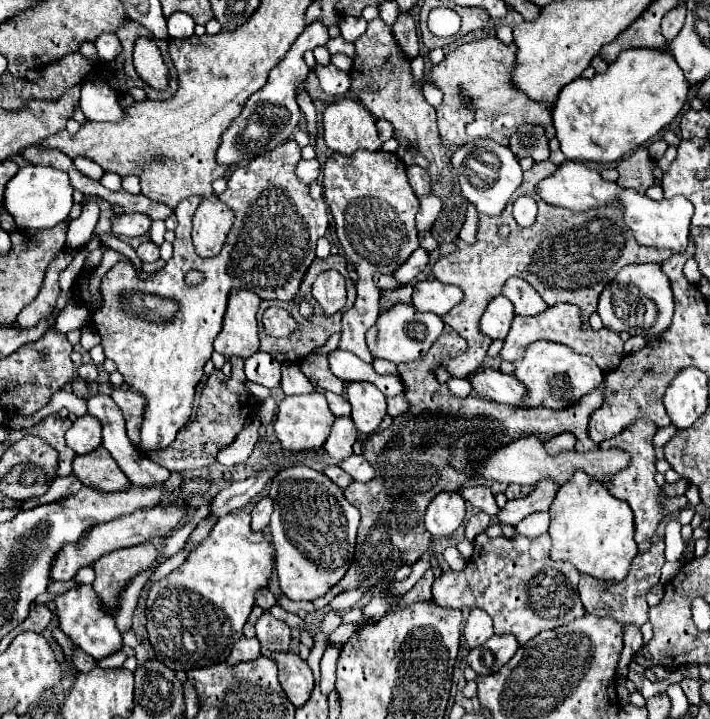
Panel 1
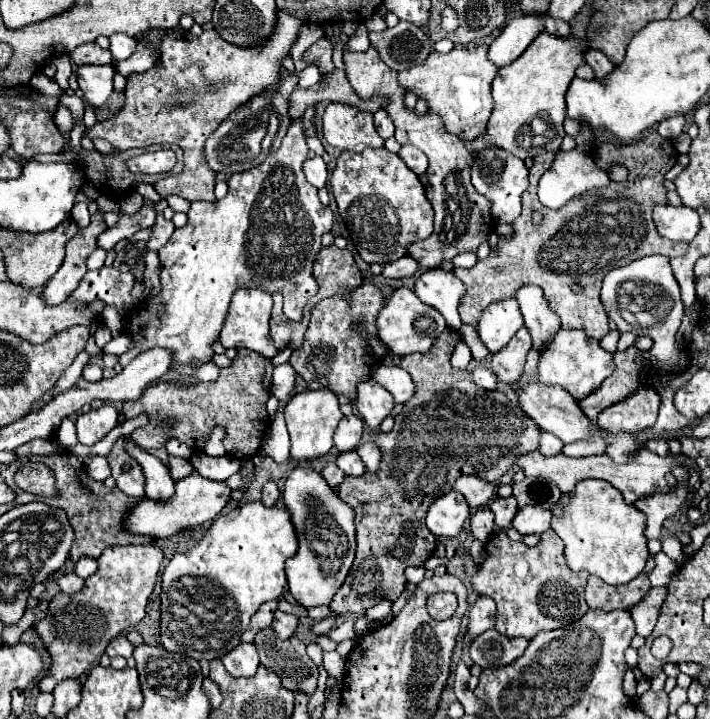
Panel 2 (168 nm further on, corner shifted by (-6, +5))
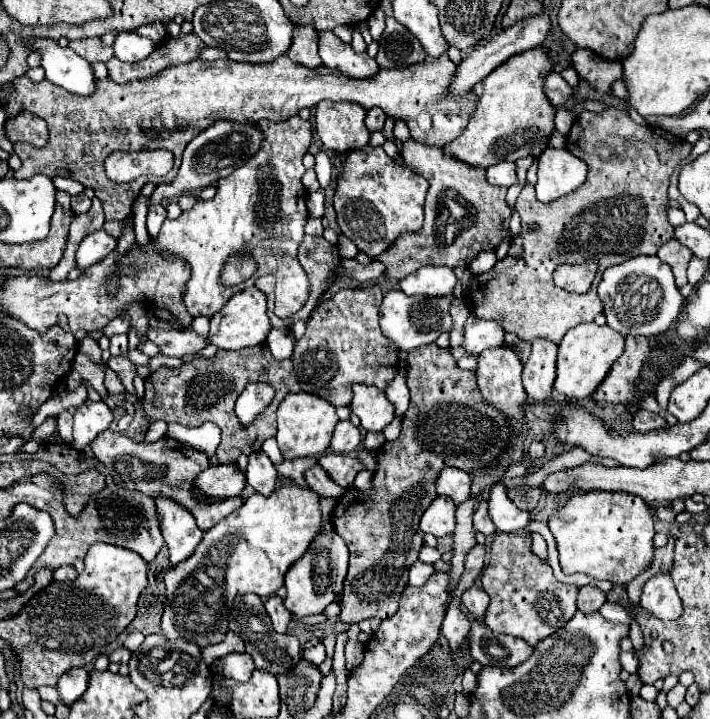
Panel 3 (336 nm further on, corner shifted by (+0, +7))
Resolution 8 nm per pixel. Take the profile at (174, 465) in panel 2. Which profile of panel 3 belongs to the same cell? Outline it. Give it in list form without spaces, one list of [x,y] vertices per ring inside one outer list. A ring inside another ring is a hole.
[[[106,430],[96,440],[90,444],[94,456],[108,468],[112,480],[120,484],[122,488],[132,488],[140,490],[152,498],[164,494],[180,504],[184,504],[196,518],[198,526],[206,532],[212,526],[216,526],[222,518],[226,518],[230,512],[242,506],[242,498],[234,496],[228,500],[222,500],[220,504],[198,504],[196,496],[192,496],[192,480],[202,472],[204,468],[210,466],[208,456],[204,452],[198,452],[186,444],[180,444],[174,438],[162,438],[158,442],[134,442],[132,438]]]

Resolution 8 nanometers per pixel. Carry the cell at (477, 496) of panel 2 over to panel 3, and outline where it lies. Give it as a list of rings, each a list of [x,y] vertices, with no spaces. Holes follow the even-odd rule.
[[[444,468],[436,482],[436,492],[450,496],[458,506],[472,498],[472,476],[458,468]]]

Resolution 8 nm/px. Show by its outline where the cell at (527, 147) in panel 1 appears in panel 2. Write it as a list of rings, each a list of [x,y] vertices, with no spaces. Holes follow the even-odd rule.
[[[542,32],[518,60],[500,68],[492,80],[494,110],[488,118],[486,134],[472,140],[472,152],[478,154],[478,150],[484,150],[486,146],[498,146],[522,160],[542,152],[558,152],[562,138],[566,136],[564,94],[576,68],[584,64],[584,52],[588,48],[588,42],[578,40],[574,34],[570,38],[558,38]]]

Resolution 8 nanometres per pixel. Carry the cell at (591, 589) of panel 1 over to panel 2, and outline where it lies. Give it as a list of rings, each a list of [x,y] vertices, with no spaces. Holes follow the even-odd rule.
[[[646,574],[636,576],[628,584],[610,586],[602,582],[598,576],[590,576],[586,586],[586,602],[592,610],[630,610],[634,604],[638,604],[650,590],[650,582]]]

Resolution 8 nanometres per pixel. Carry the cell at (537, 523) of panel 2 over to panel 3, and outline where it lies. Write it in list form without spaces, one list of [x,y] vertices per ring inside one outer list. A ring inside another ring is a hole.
[[[498,482],[490,490],[490,518],[496,524],[498,532],[516,532],[530,524],[530,512],[520,510],[510,498],[508,488]]]

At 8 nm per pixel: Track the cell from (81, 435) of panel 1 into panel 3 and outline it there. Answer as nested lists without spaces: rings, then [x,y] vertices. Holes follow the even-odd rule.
[[[86,400],[74,412],[74,442],[72,442],[72,446],[76,450],[84,450],[100,432],[110,428],[112,420],[114,420],[114,414],[102,400],[100,402]]]

